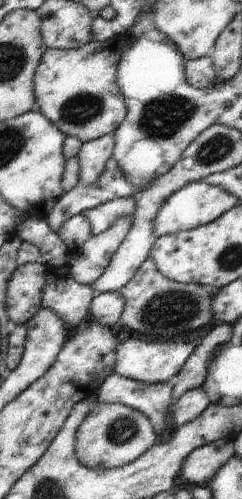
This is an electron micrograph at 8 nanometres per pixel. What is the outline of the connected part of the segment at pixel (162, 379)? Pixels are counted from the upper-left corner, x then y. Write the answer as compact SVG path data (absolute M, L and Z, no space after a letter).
M127 339L116 348L116 361L113 372L126 379L143 384L163 384L172 382L173 378L186 365L187 359L196 349L198 343L184 340L145 341L145 339Z

